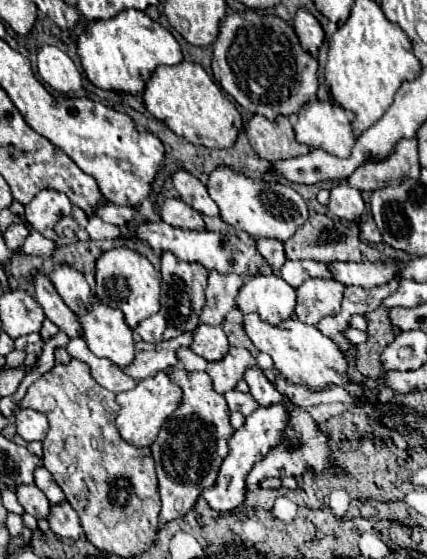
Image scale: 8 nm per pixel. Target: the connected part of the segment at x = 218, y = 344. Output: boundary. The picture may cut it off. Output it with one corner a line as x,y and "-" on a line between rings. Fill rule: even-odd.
200,324
198,330
194,332
194,342
190,348
192,348
192,352
206,358
208,362
218,362
226,356
228,338
220,326

